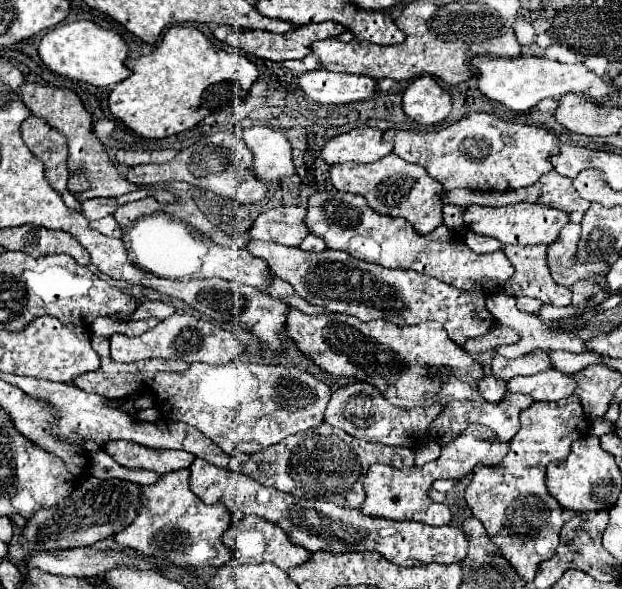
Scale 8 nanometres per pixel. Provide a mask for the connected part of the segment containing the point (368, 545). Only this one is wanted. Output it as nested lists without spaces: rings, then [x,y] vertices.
[[[194,459],[190,465],[190,489],[208,505],[224,503],[228,511],[238,509],[244,515],[258,515],[266,521],[276,523],[288,535],[288,539],[312,553],[330,551],[330,553],[350,553],[350,551],[378,551],[388,561],[400,567],[426,565],[426,563],[460,563],[468,553],[468,539],[462,529],[454,525],[430,527],[418,521],[388,521],[378,517],[366,517],[358,509],[342,509],[334,503],[316,501],[316,499],[296,499],[288,493],[282,493],[274,487],[264,487],[258,481],[250,479],[244,473],[226,471],[214,467],[204,459]]]

